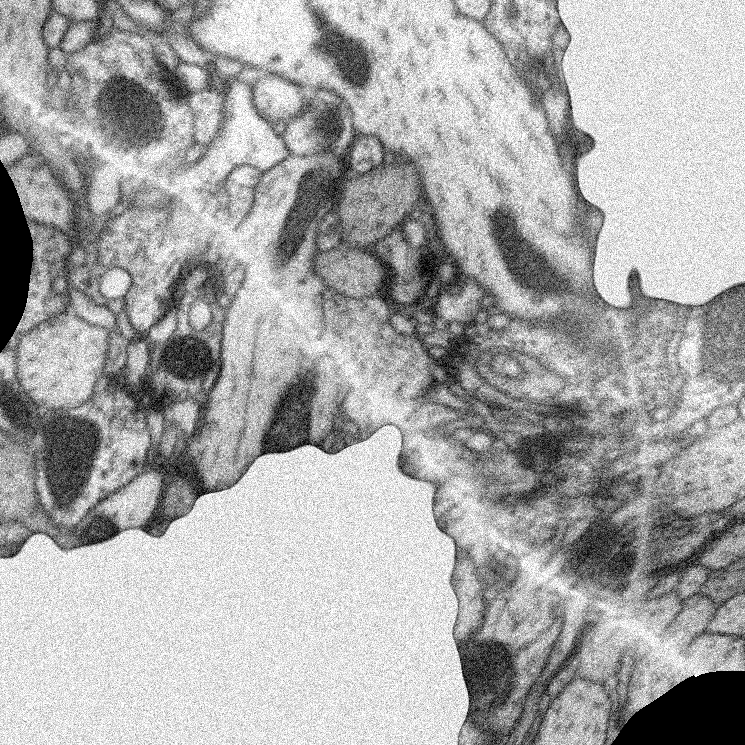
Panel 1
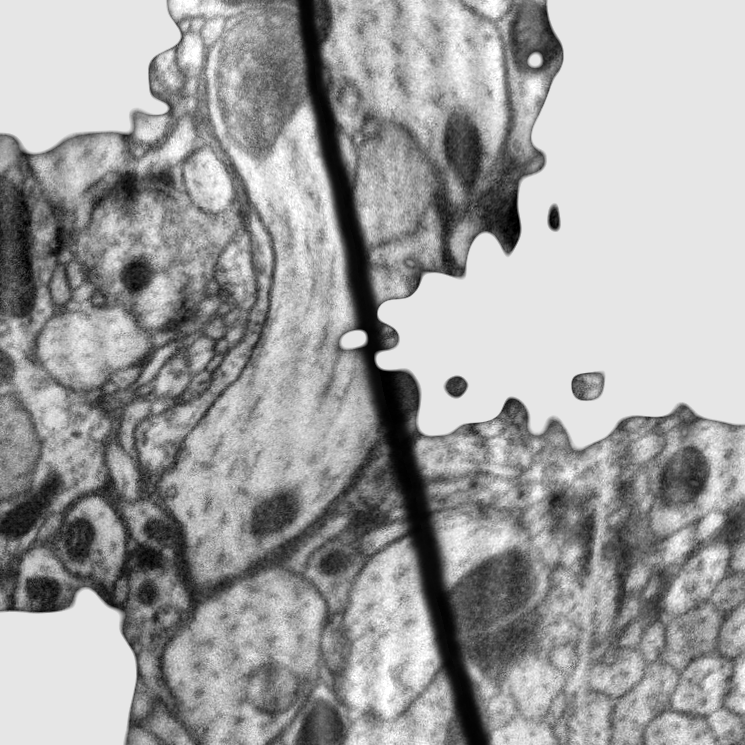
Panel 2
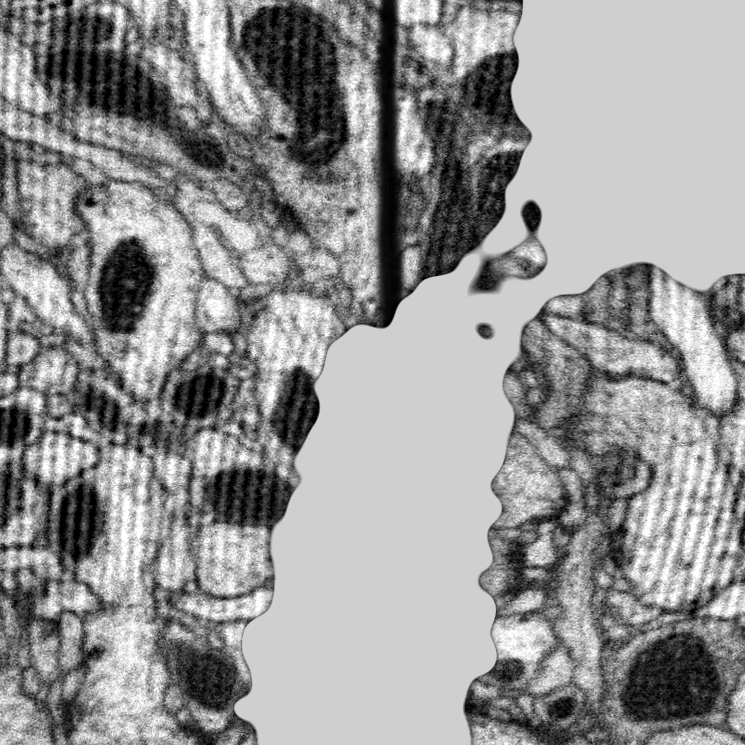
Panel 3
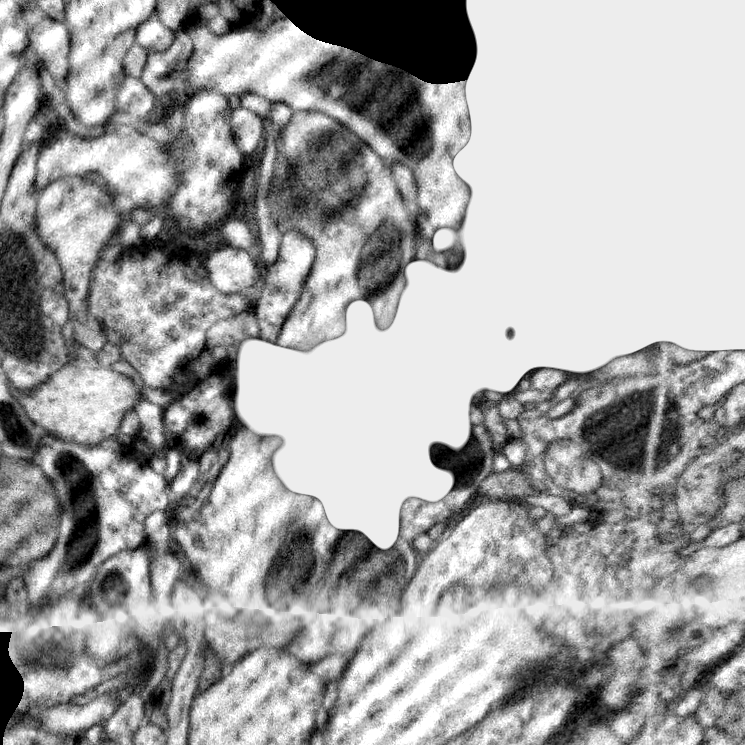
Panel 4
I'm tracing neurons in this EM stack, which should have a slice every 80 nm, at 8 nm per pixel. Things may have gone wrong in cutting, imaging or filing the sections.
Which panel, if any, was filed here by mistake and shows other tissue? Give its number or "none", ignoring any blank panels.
3

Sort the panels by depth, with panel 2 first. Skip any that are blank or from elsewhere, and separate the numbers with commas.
2, 4, 1

